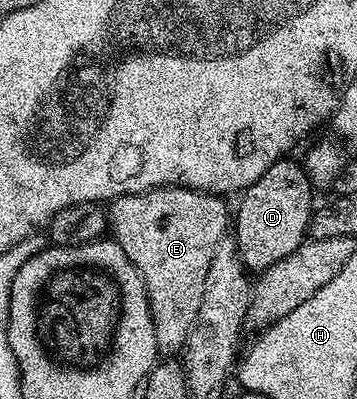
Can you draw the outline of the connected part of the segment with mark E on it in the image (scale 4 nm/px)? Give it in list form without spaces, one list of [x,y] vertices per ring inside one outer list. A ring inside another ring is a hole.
[[[163,185],[160,189],[147,189],[145,193],[116,197],[106,209],[106,221],[111,236],[126,251],[130,263],[142,275],[146,287],[150,315],[154,323],[157,350],[176,355],[188,341],[188,332],[196,322],[198,307],[202,307],[202,291],[206,287],[206,271],[210,271],[210,259],[214,247],[229,232],[230,205],[223,196],[215,193],[200,193],[196,189],[183,189],[177,185]]]

